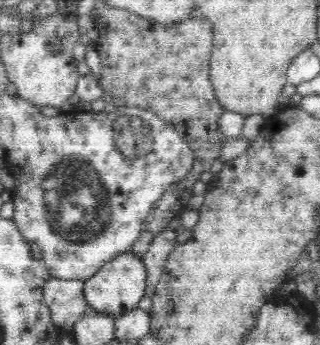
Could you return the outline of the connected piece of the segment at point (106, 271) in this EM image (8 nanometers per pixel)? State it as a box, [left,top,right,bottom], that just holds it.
[84,252,146,317]

